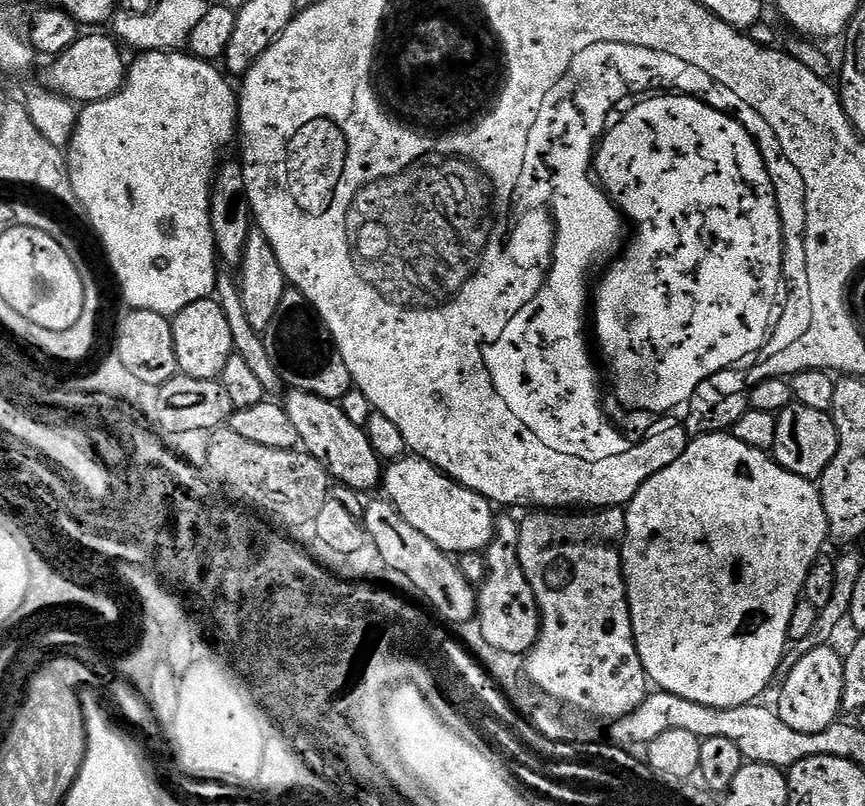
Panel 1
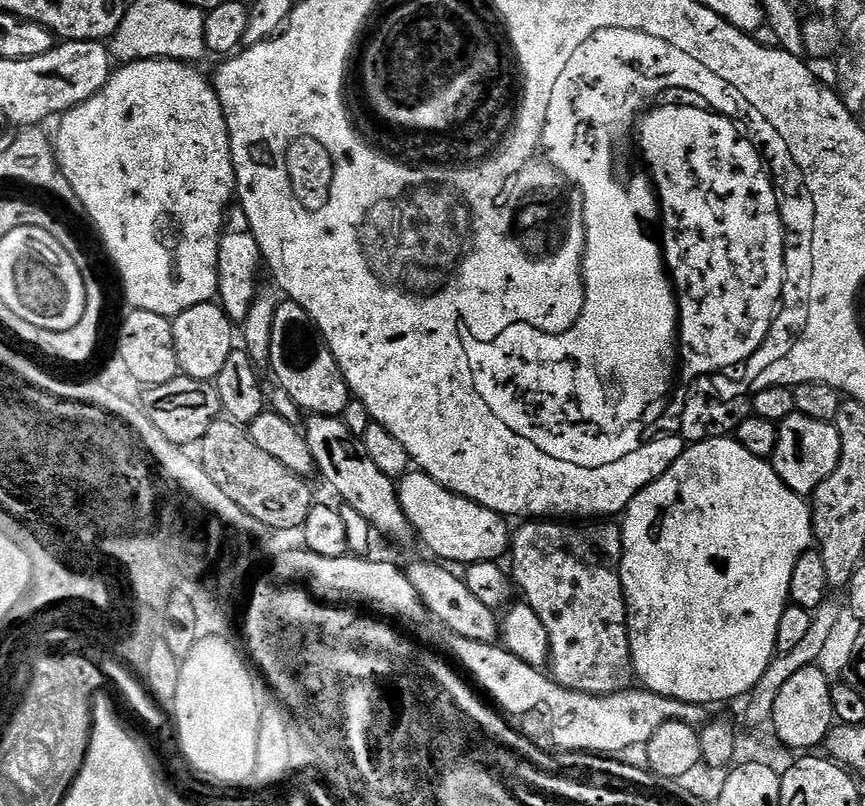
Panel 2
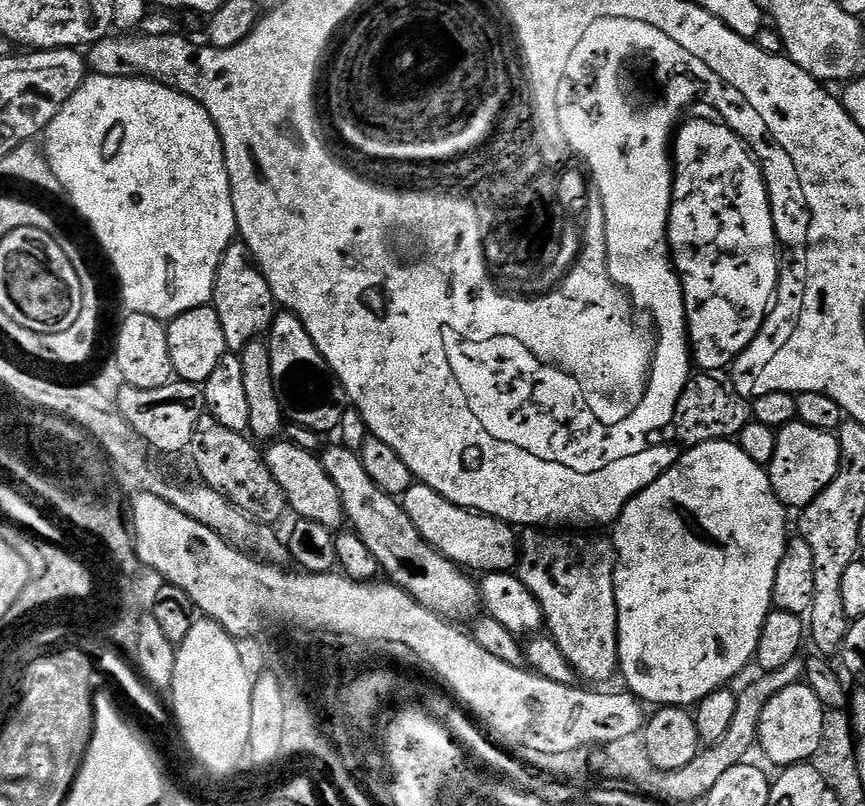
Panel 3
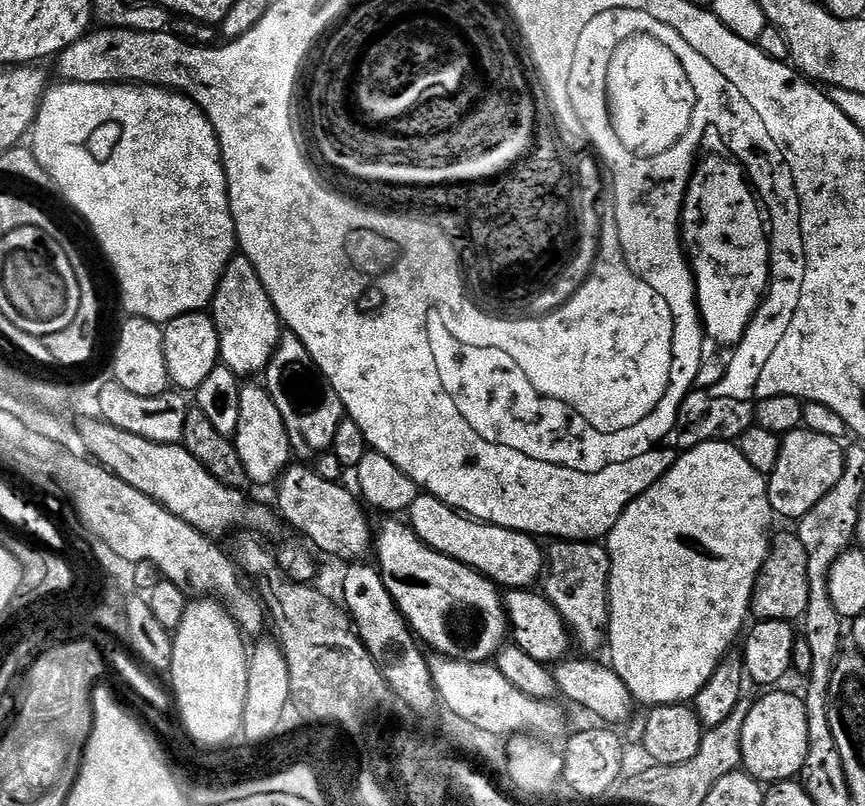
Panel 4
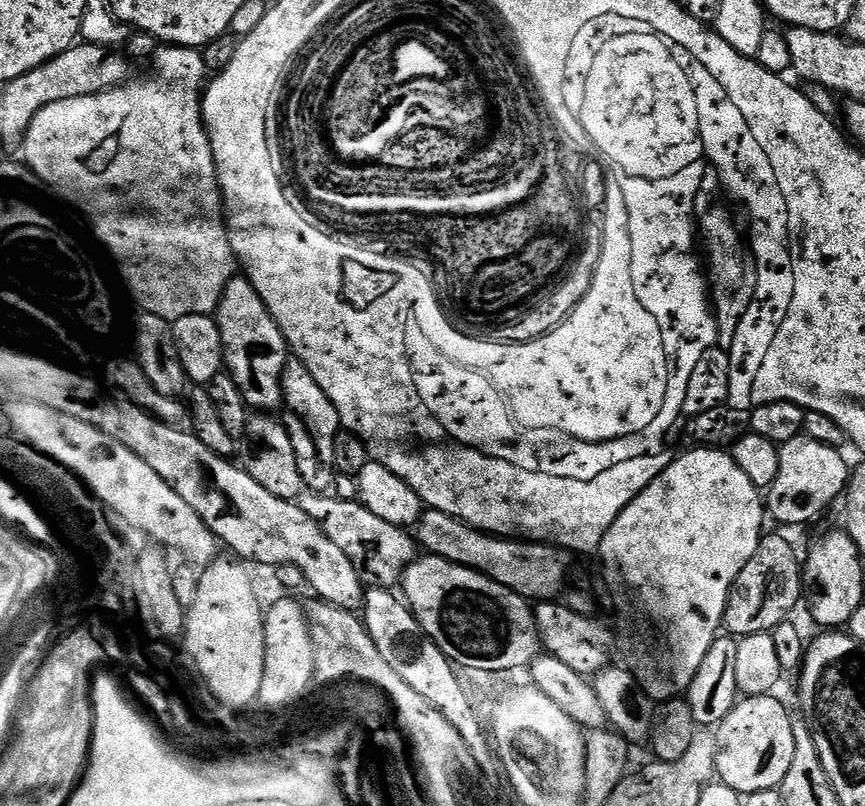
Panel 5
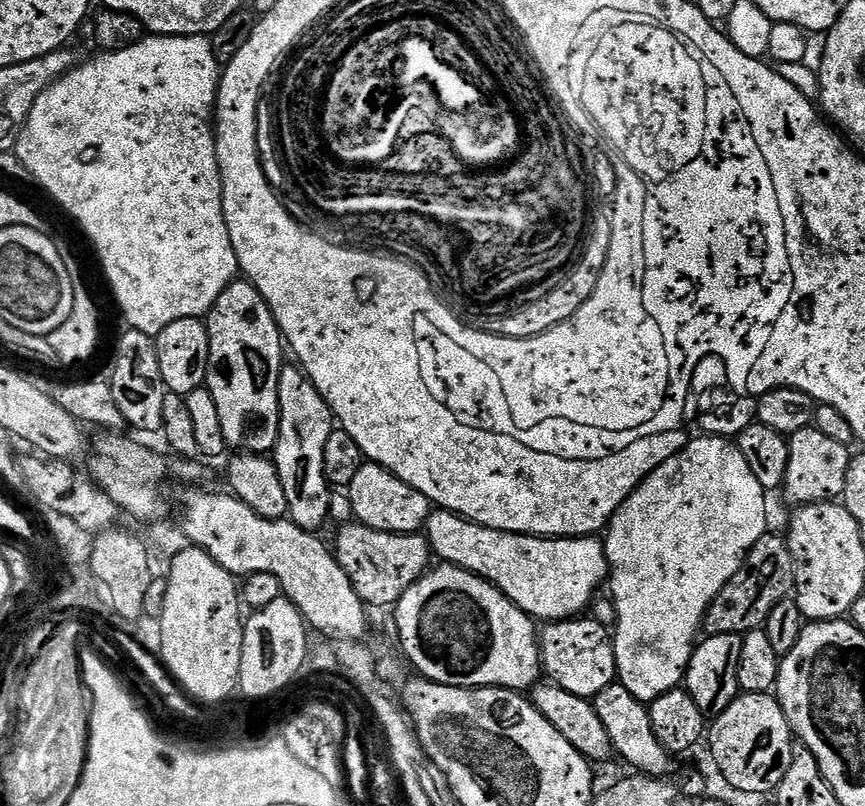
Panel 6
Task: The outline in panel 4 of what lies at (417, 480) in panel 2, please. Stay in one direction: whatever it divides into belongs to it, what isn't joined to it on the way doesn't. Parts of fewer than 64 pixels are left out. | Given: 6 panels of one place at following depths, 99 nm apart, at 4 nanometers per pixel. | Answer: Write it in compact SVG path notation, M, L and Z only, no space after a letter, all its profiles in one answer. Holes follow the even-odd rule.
M417 495L406 513L410 527L417 538L443 556L454 558L460 564L473 568L488 577L493 584L504 590L513 588L531 589L532 584L541 579L546 563L546 552L539 548L537 537L527 532L515 532L497 524L485 524L483 520L473 520L451 508L436 496Z

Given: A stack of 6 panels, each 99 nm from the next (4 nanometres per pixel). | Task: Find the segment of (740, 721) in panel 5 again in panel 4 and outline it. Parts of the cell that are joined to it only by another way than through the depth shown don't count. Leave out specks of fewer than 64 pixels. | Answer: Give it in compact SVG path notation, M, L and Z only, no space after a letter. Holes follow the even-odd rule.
M768 690L764 697L753 703L750 714L746 714L746 722L742 726L742 768L748 775L754 777L755 780L761 782L779 782L782 780L791 780L801 775L804 763L806 762L806 754L808 753L808 745L812 743L810 738L810 730L808 729L808 711L804 705L803 699L799 695L795 696L792 692L776 692L780 690Z

